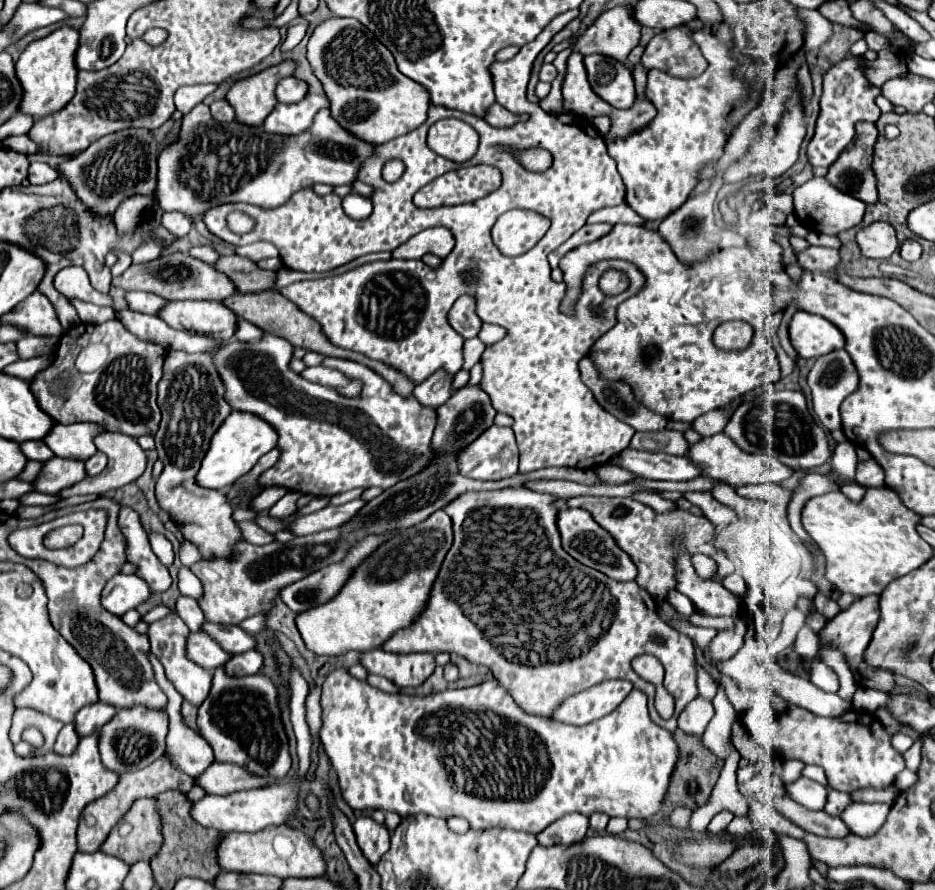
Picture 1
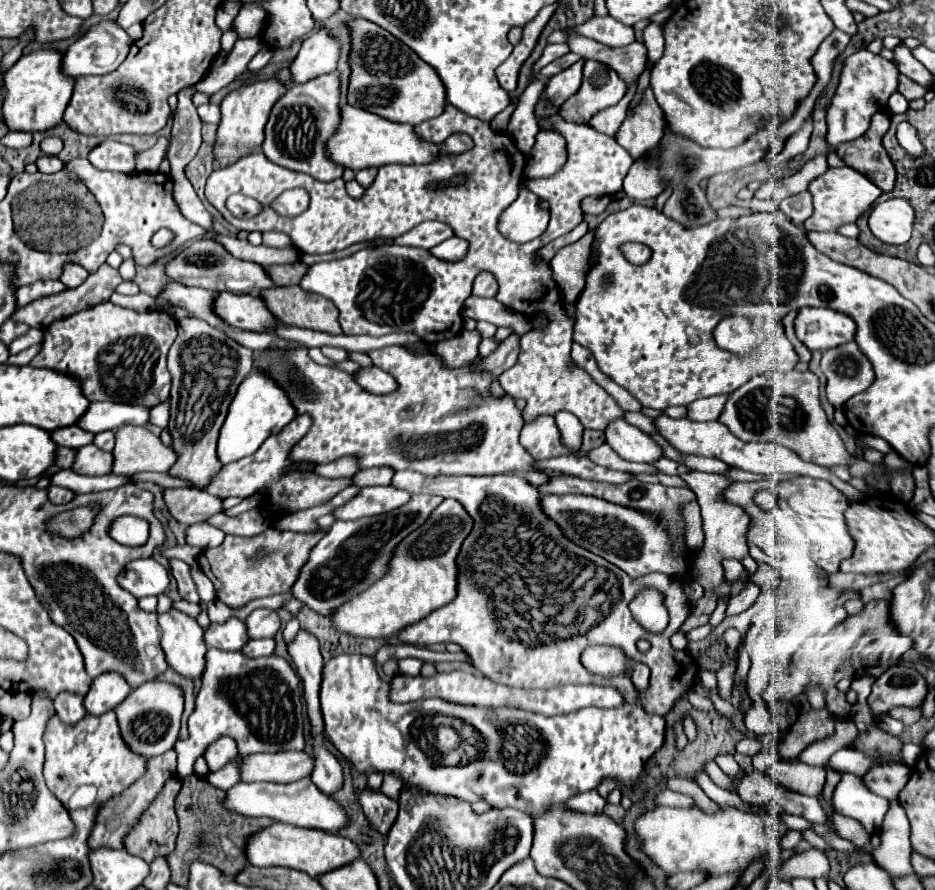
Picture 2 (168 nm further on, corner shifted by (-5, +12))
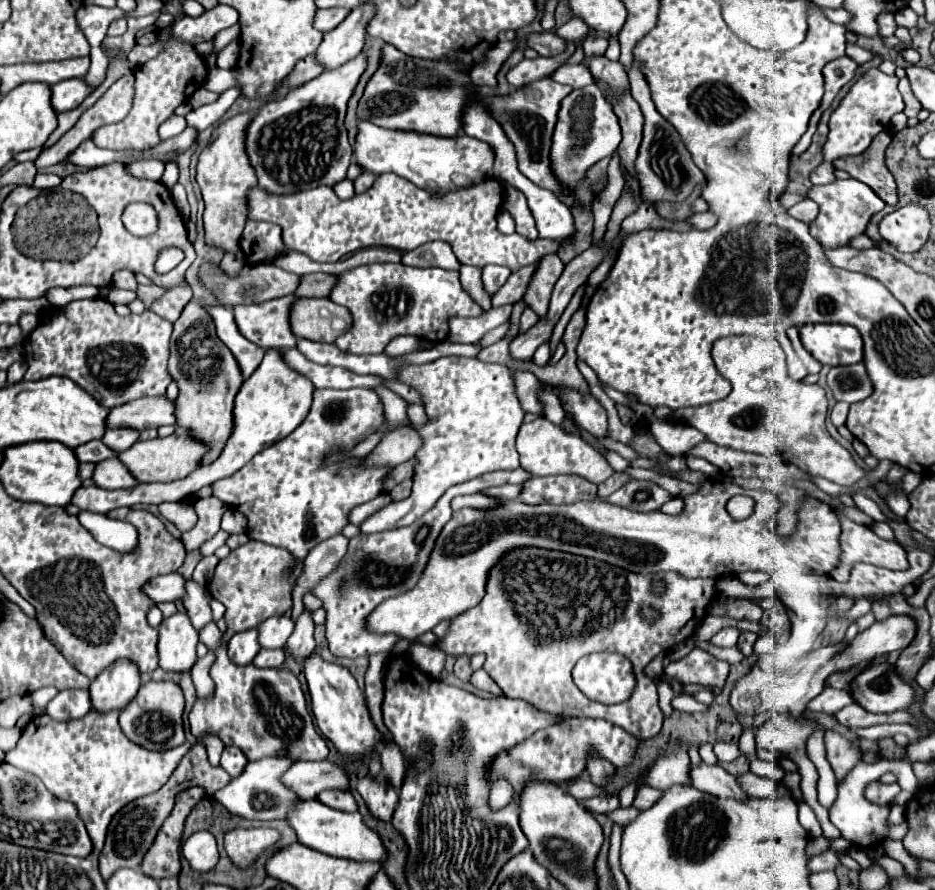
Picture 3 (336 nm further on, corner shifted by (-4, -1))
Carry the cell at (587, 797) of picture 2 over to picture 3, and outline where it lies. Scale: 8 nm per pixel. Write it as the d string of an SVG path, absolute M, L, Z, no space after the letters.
M616 795L592 797L592 799L584 799L580 803L584 805L586 811L590 811L594 815L606 815L606 813L612 813L614 809L618 809L618 797Z

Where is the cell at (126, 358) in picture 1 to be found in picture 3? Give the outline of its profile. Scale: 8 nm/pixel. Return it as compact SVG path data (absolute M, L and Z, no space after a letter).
M99 297L72 301L64 307L64 313L60 313L60 317L48 317L46 313L40 319L38 327L26 337L24 361L28 365L28 371L24 379L36 381L52 375L68 377L84 391L88 391L106 409L114 409L142 397L162 397L166 395L166 387L172 383L172 377L168 377L166 371L170 335L172 323L164 321L152 311L122 317L115 312L114 306L108 300Z

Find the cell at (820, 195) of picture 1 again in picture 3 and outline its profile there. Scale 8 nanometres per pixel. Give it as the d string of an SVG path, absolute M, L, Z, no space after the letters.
M856 179L846 181L832 181L828 185L816 185L808 191L808 197L820 205L818 217L810 223L810 235L822 245L822 247L842 247L852 237L864 233L870 217L884 209L884 201L864 183Z

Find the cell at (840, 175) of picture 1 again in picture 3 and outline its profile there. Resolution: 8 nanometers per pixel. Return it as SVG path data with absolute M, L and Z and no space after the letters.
M882 131L880 135L874 137L872 145L864 153L854 155L854 157L836 159L834 167L842 169L842 171L850 173L850 177L866 183L888 205L896 205L898 203L896 183L894 183L894 177L884 163L884 151L890 145L890 141L892 141L890 133Z

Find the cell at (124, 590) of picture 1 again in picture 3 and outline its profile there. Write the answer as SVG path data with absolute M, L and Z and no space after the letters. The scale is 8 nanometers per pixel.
M168 573L168 575L158 575L150 579L142 591L158 605L164 601L176 601L184 595L184 577L180 573Z

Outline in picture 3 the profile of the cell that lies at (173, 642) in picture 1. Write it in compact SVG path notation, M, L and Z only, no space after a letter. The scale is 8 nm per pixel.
M176 613L160 623L158 655L160 667L170 673L188 673L196 663L198 631L184 613Z

